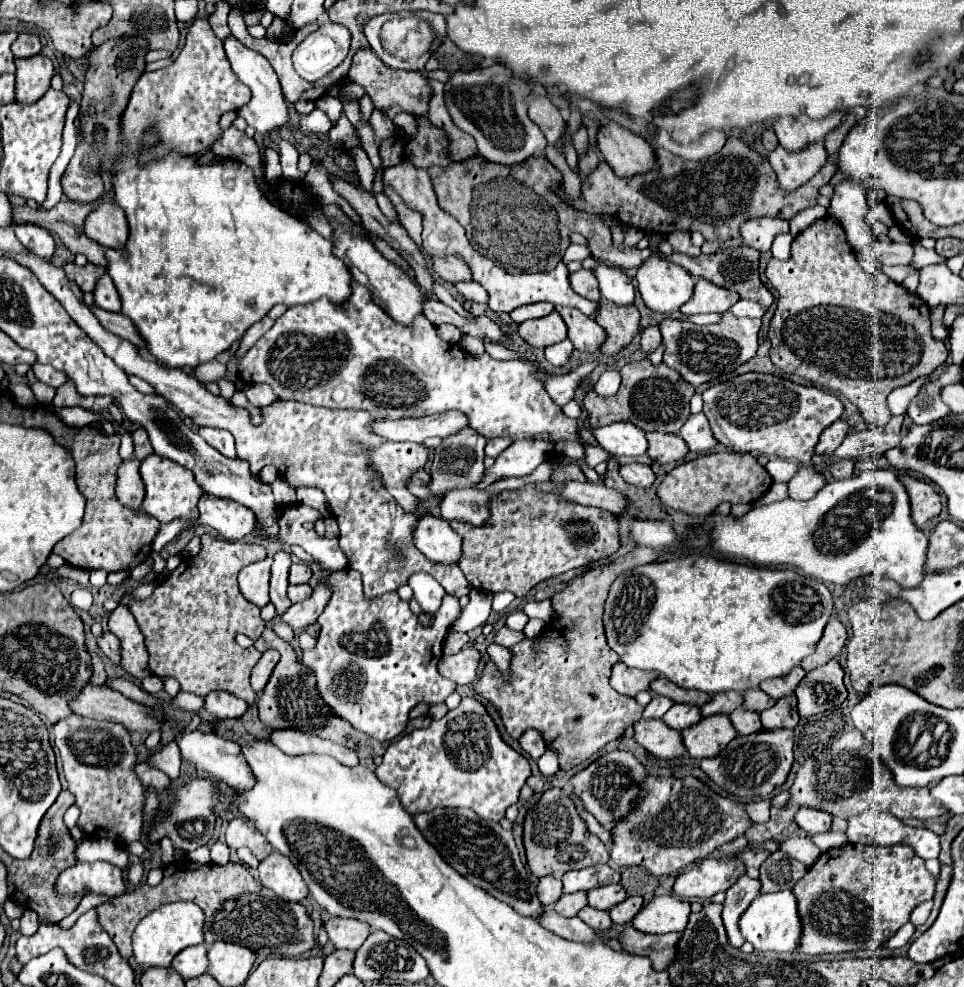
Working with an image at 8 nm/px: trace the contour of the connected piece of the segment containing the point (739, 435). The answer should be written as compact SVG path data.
M742 373L724 383L712 385L702 393L704 399L704 415L710 421L710 429L722 445L738 453L760 453L760 455L776 455L780 459L794 459L804 463L787 484L790 499L812 499L818 489L826 483L820 473L814 471L808 461L814 455L814 447L818 443L818 435L840 419L844 405L842 401L818 387L806 387L782 379L770 373Z

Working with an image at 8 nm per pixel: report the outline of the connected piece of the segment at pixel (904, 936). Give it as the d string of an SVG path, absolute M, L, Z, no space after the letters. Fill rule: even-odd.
M906 923L892 939L888 939L888 943L886 943L884 947L888 947L888 949L898 949L898 947L906 945L906 943L910 941L910 937L914 935L914 931L916 931L916 927L914 927L912 923Z

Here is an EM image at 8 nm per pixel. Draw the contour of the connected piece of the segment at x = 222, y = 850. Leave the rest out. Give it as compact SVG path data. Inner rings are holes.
M221 842L214 843L210 848L211 863L226 865L230 860L230 850L228 846Z

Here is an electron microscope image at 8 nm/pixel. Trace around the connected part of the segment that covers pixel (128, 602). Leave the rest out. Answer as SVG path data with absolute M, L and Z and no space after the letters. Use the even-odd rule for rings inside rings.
M202 535L202 551L192 557L184 559L180 567L176 567L166 581L158 583L150 597L138 601L132 599L128 593L122 595L120 603L130 609L134 615L140 631L146 637L146 649L150 653L150 671L158 677L174 677L178 679L182 691L196 693L196 695L208 695L210 691L228 691L240 699L244 699L250 707L256 703L256 693L250 687L250 671L260 659L260 651L248 651L236 643L236 635L244 633L248 637L260 637L266 623L260 617L260 609L244 599L244 595L238 589L236 575L242 567L256 563L260 559L266 559L266 549L256 543L241 543L240 541L228 541L222 537L210 537Z

